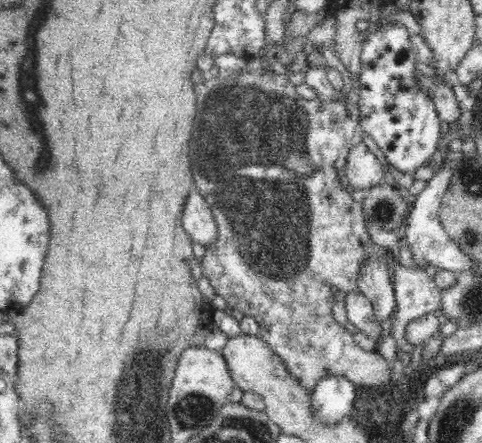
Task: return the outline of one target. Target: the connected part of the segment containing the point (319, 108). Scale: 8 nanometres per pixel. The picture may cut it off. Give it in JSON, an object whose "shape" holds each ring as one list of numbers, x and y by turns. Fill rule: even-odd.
{"shape":[[249,68,246,71,234,73,232,75,221,74,217,77,207,75,202,84,194,86,196,92,196,118,192,130,193,138,190,138,190,171,204,200,210,205,212,214,218,225,218,240,214,246,206,248,202,258,200,258,202,276,210,281,212,287,216,290,216,295,224,298,228,307,240,310,244,315,253,316,259,325,258,335,268,343,268,346,278,357,282,358,286,369,290,371,292,377,300,381,302,387,308,391,314,390,315,386,325,376,342,376,352,381,356,386,382,386,388,384,391,380,391,362,384,359,376,350,366,351,362,349,355,341,353,334,348,333,346,329,334,319,332,308,338,299,334,290,339,289,342,294,350,291,359,292,358,275,360,267,368,260,384,255,387,250,374,243,371,236,366,231,366,220,362,215,362,206,359,202,352,199,352,193,346,191,338,180,339,159,343,159,346,149,346,130,344,122,347,121,346,105,335,101,322,102,318,97,312,100,306,100,296,92,296,86,291,82,289,74,283,69,262,69],[216,150,220,150,220,160,218,164,206,164,210,154,216,156]]}

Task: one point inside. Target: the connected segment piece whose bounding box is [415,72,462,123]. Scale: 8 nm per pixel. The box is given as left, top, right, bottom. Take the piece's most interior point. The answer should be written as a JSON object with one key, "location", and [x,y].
{"location":[445,101]}

